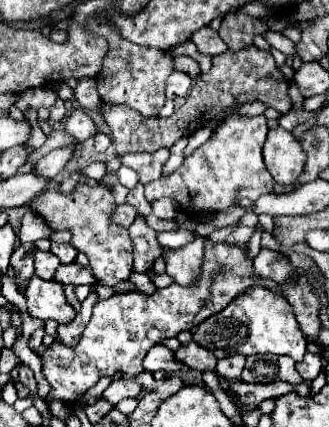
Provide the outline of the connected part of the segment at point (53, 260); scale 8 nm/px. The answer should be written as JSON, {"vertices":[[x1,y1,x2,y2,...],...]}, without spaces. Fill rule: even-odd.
{"vertices":[[38,250,36,256,34,256,34,260,36,260,36,264,34,264,34,266,36,266,36,276,40,276,40,278,44,278,44,280,50,280,50,278,54,276,56,268,60,266,58,256,54,256,50,250,48,250,48,252]]}

